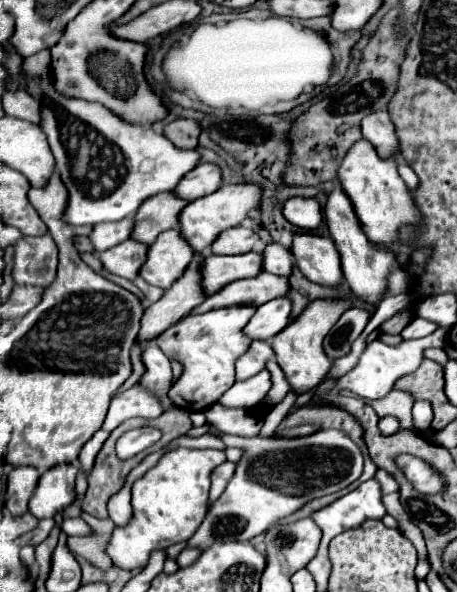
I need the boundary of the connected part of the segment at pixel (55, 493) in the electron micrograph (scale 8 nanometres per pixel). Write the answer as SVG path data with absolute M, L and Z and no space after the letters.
M55 466L47 470L29 502L29 512L37 518L53 518L59 510L65 510L75 500L75 476L77 466Z

